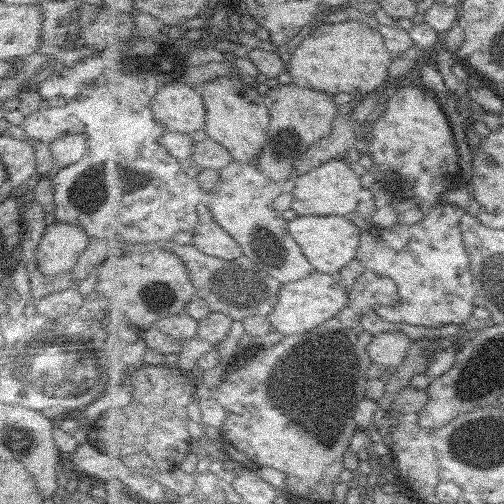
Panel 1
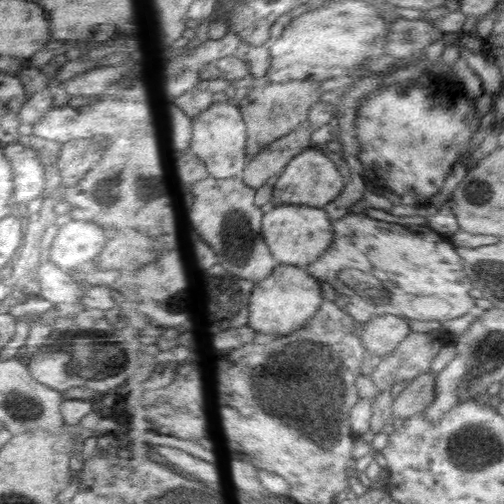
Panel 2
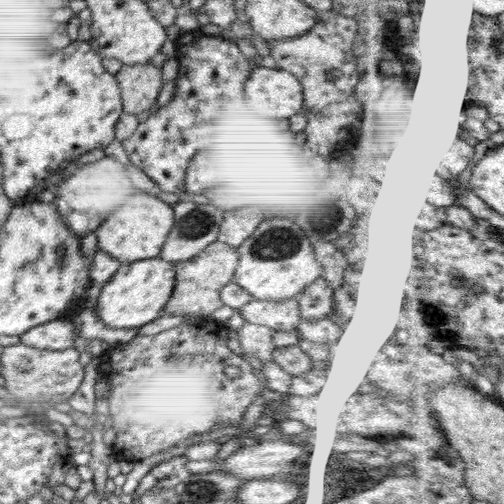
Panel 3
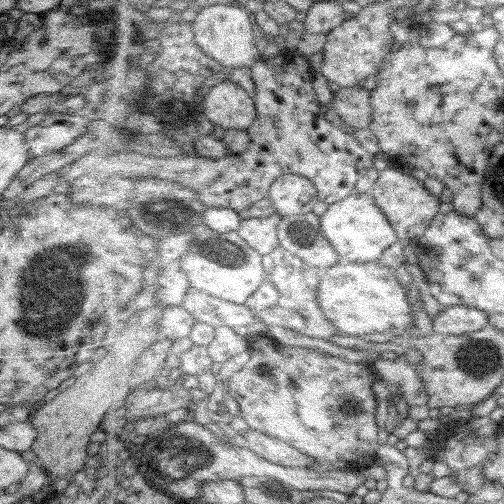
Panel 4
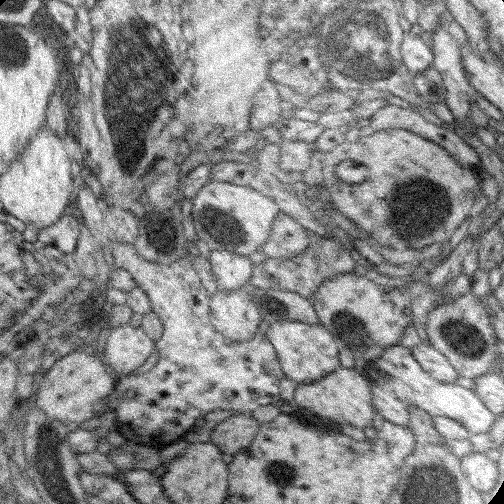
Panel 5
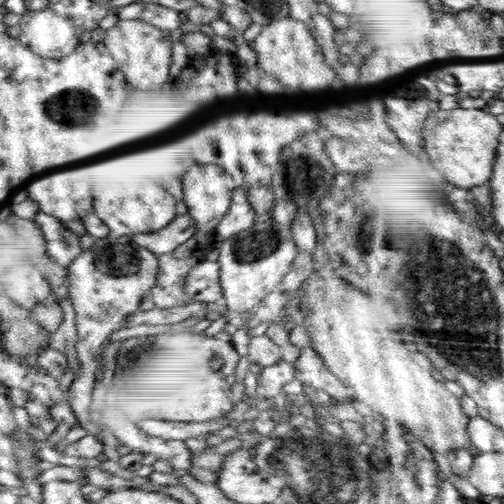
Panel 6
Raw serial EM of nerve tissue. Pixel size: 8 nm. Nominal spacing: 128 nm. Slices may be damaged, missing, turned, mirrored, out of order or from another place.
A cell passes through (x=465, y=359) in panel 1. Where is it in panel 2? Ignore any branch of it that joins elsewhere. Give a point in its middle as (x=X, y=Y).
(x=485, y=351)

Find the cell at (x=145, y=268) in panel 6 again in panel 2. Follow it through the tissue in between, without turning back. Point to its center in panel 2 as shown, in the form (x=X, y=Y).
(x=281, y=302)

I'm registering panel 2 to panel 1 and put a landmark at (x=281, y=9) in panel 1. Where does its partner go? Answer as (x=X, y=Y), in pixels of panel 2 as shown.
(x=249, y=19)

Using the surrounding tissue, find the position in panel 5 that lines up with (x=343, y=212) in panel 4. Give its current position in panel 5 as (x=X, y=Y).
(x=282, y=342)

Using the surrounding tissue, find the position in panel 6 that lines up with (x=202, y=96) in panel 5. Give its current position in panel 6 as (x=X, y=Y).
(x=382, y=340)

